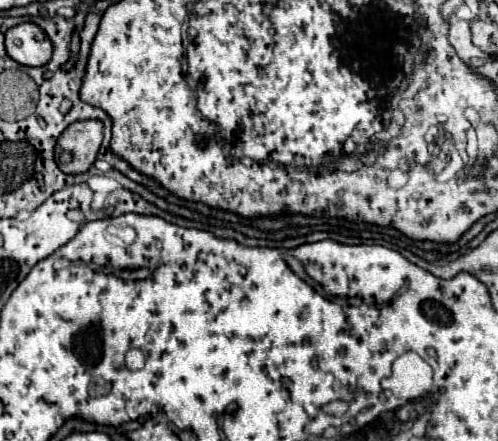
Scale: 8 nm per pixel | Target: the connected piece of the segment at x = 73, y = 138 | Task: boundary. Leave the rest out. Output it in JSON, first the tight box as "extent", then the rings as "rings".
{"extent":[55,120,103,174],"rings":[[[99,120],[73,122],[57,138],[57,148],[55,148],[57,158],[63,150],[71,150],[73,160],[69,164],[59,164],[59,168],[67,174],[87,172],[93,160],[97,158],[101,140],[103,140],[103,124]]]}

